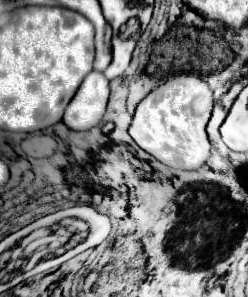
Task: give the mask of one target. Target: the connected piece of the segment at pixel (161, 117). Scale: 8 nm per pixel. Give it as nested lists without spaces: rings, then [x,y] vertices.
[[[178,75],[150,91],[136,107],[130,137],[160,163],[172,169],[198,169],[210,155],[206,123],[214,107],[212,89],[198,75]]]

